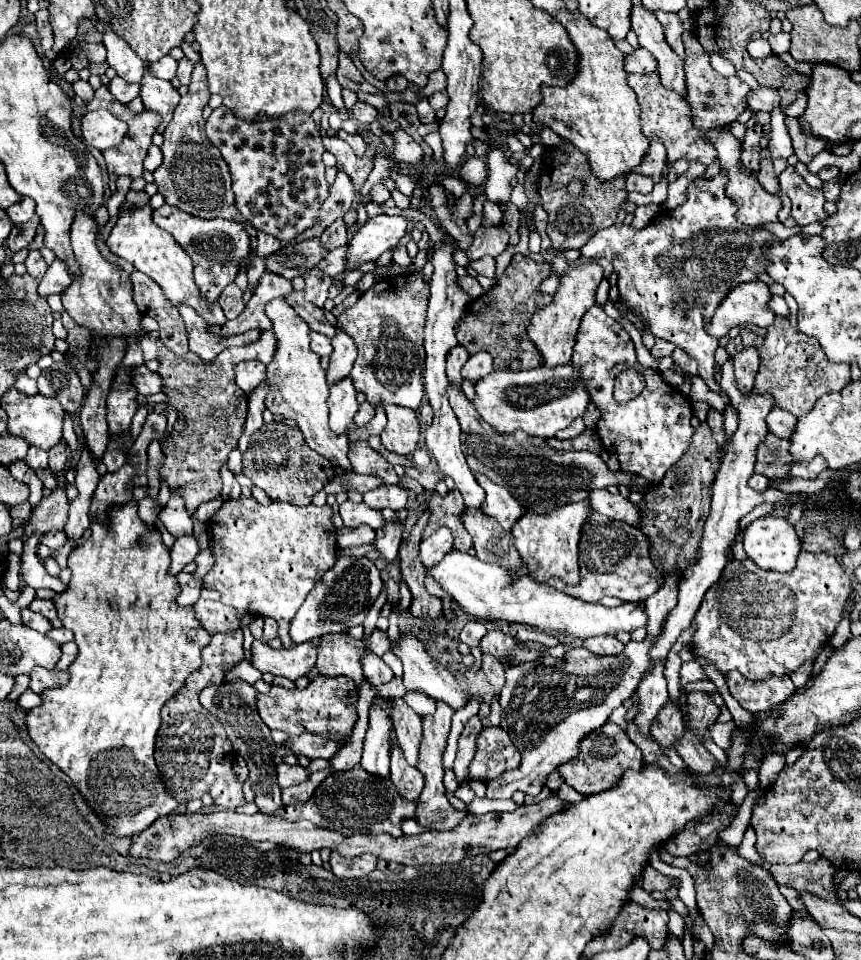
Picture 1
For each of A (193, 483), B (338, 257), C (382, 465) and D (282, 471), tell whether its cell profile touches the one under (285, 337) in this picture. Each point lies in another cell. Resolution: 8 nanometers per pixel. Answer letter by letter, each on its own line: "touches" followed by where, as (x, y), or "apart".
A: touches (276, 345)
B: apart
C: touches (348, 458)
D: touches (312, 448)

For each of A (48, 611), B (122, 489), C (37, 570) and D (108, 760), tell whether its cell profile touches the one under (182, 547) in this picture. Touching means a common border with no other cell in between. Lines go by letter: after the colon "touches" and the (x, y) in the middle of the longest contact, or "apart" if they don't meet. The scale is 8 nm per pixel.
A: apart
B: apart
C: apart
D: touches (169, 564)

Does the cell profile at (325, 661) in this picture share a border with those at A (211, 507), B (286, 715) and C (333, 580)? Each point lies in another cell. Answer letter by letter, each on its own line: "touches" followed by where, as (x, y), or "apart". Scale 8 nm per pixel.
A: apart
B: touches (347, 678)
C: touches (332, 633)

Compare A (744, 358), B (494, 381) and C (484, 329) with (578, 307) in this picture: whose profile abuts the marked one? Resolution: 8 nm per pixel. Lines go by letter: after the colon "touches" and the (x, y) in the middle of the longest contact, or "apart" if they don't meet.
A: apart
B: touches (555, 366)
C: touches (529, 337)

